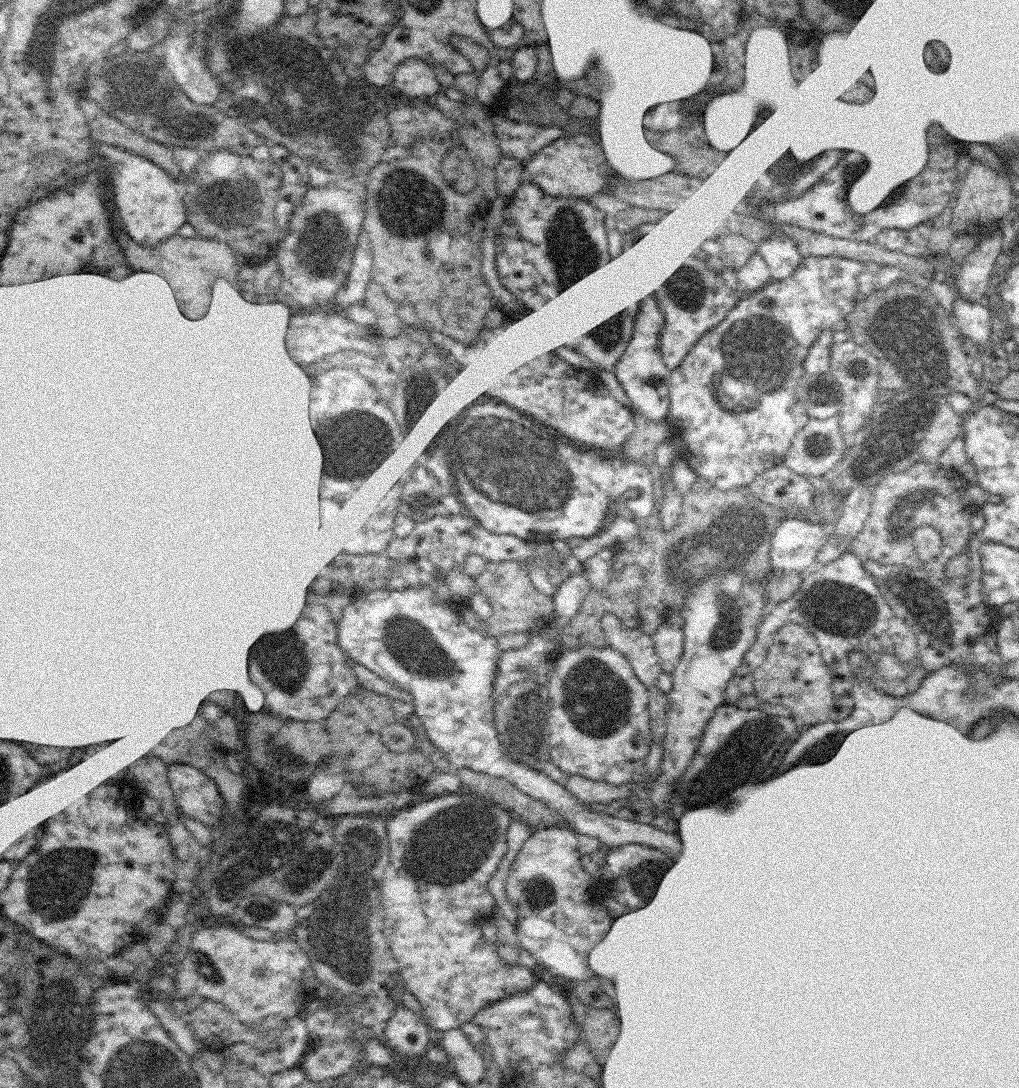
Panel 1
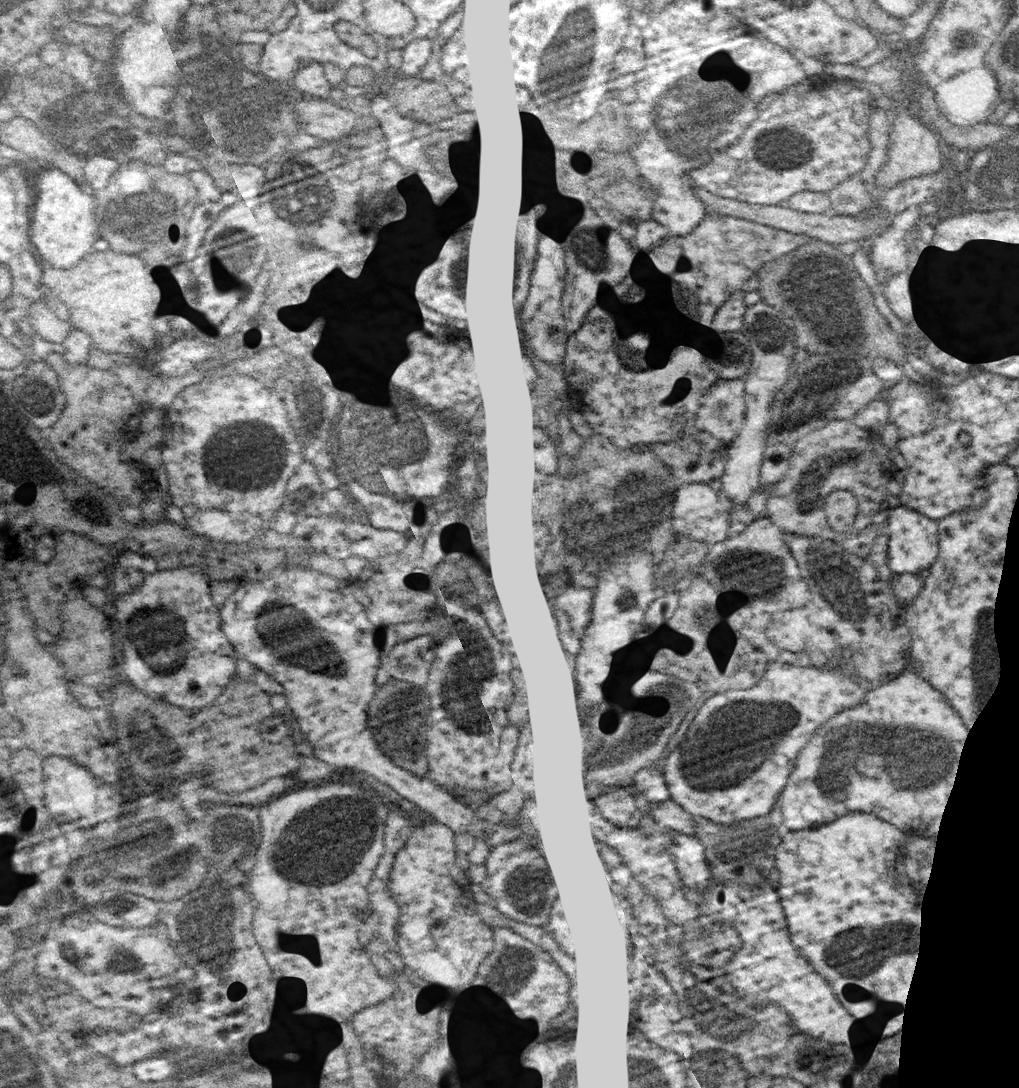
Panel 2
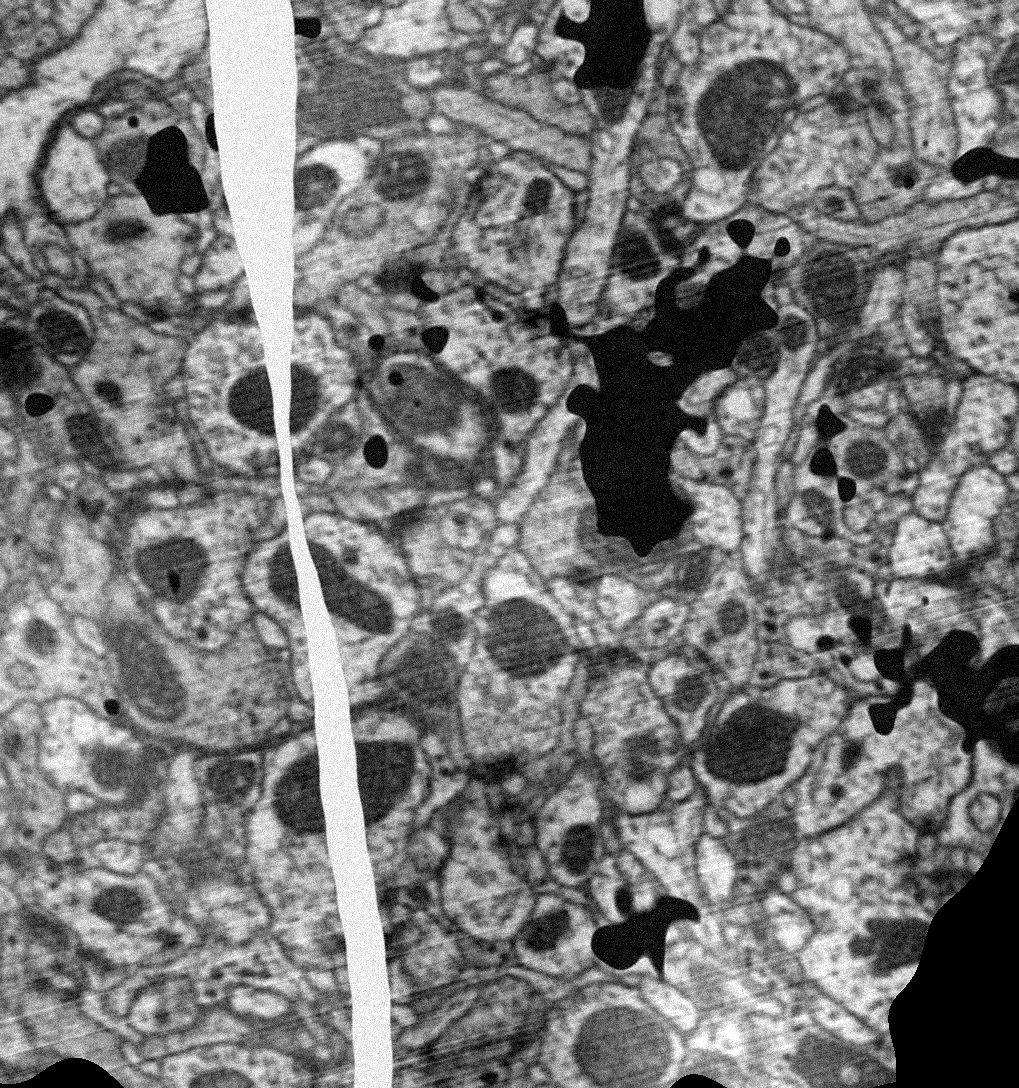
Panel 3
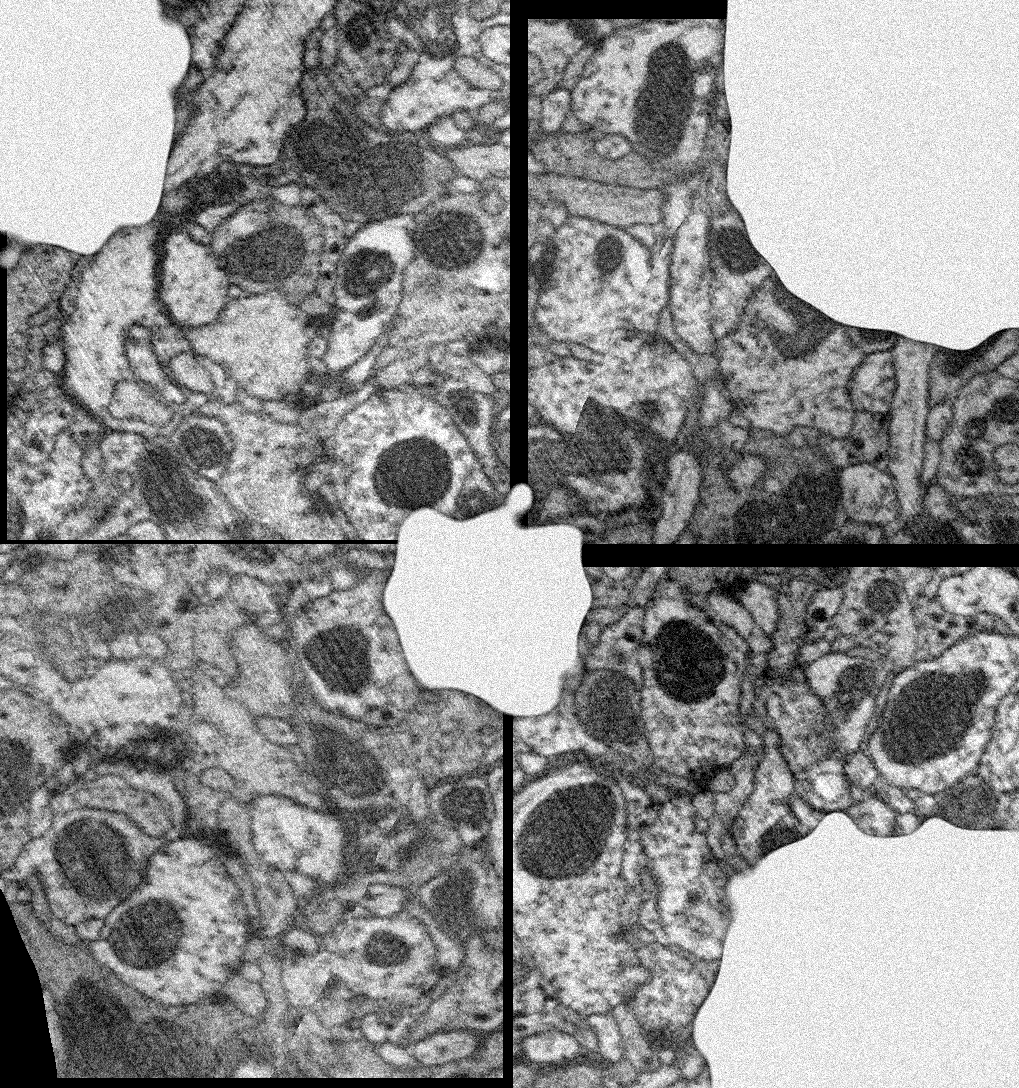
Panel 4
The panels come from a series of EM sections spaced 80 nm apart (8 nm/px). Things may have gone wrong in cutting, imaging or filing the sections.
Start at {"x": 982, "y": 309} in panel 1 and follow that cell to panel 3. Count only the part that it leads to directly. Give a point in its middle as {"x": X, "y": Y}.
{"x": 921, "y": 342}

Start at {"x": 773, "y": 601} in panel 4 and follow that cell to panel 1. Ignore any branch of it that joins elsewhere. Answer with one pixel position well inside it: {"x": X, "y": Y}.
{"x": 669, "y": 642}

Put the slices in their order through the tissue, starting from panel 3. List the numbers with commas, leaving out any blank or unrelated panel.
3, 4, 2, 1

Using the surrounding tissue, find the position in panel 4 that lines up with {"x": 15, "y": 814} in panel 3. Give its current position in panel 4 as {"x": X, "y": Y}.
{"x": 248, "y": 917}

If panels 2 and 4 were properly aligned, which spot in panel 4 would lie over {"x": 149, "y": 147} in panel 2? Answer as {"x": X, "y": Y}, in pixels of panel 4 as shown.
{"x": 258, "y": 188}

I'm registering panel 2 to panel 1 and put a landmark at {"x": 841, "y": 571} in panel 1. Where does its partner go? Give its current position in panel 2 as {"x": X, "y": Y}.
{"x": 750, "y": 534}

